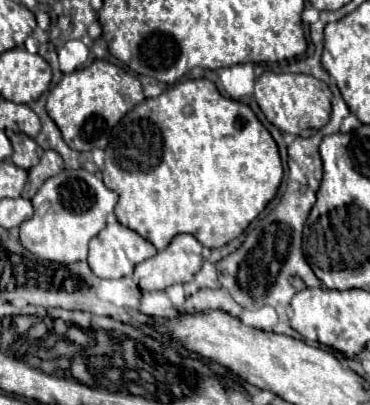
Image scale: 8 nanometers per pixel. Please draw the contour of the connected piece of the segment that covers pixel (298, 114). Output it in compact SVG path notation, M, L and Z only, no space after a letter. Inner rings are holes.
M265 71L255 82L255 100L265 118L281 132L295 136L309 136L327 124L331 114L331 90L325 82L307 74Z

